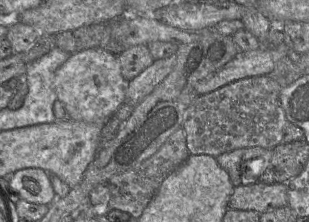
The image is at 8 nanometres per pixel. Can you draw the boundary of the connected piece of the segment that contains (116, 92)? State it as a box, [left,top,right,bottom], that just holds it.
[54,48,127,124]

